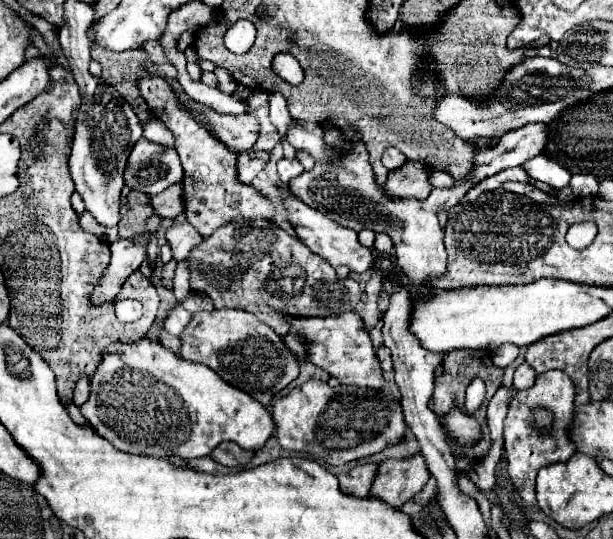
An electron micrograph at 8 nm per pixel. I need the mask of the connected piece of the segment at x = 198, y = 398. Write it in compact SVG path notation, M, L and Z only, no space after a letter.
M141 338L133 344L111 344L103 352L99 372L91 378L91 396L81 406L81 414L89 420L93 430L107 438L117 450L139 456L181 456L199 458L209 454L221 442L235 442L245 450L259 450L273 432L273 418L265 406L243 390L221 380L217 372L203 364L191 364L181 356L169 352L163 344Z

